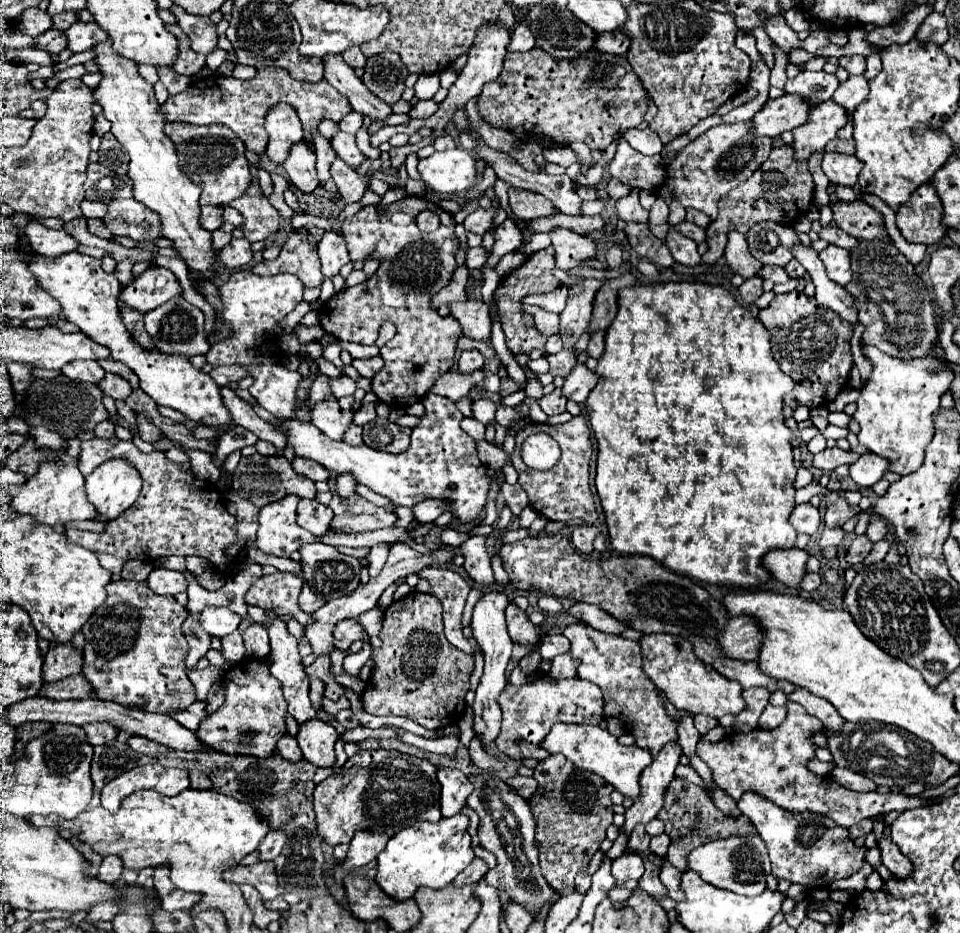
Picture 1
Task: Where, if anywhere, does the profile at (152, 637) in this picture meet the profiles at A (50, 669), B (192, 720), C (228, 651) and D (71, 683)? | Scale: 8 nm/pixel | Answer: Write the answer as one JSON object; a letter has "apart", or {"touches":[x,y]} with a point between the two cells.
{"A":{"touches":[83,659]},"B":{"touches":[182,708]},"C":"apart","D":{"touches":[90,684]}}

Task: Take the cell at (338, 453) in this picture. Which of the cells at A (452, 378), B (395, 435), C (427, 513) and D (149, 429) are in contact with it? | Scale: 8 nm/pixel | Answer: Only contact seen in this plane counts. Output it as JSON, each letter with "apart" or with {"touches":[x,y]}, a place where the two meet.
{"A":{"touches":[442,396]},"B":{"touches":[390,452]},"C":{"touches":[433,499]},"D":"apart"}

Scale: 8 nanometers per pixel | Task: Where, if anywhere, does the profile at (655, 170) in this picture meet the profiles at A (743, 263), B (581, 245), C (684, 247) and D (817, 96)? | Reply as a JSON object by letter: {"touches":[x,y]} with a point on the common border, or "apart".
{"A":"apart","B":"apart","C":"apart","D":"apart"}

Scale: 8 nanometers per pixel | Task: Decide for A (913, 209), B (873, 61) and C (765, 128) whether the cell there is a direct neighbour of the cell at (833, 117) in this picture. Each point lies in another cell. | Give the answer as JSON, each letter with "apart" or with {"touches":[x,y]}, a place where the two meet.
{"A":"apart","B":"apart","C":{"touches":[806,121]}}

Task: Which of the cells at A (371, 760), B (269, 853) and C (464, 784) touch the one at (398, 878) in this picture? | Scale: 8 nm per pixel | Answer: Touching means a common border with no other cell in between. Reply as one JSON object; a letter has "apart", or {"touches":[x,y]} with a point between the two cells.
{"A":{"touches":[415,824]},"B":"apart","C":{"touches":[451,816]}}

